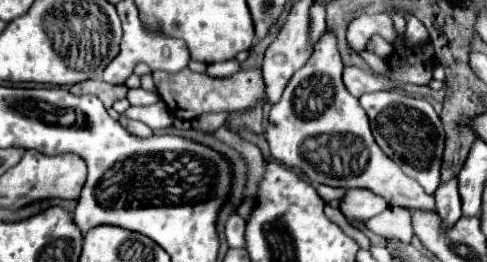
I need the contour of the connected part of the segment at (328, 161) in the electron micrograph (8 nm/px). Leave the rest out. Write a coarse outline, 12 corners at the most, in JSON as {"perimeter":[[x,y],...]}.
{"perimeter":[[327,32],[271,108],[275,160],[389,206],[435,198],[373,140]]}

